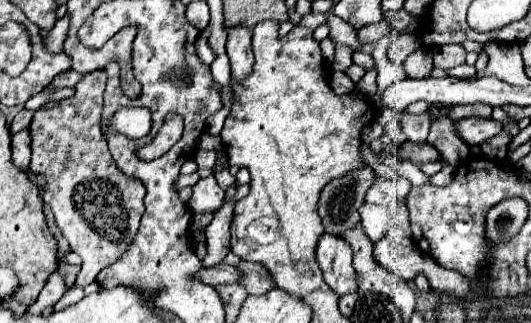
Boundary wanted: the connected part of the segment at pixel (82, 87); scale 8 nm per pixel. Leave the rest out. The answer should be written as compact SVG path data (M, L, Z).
M103 69L87 73L77 85L75 93L63 101L59 101L53 109L47 111L37 111L31 119L31 171L35 175L45 175L45 185L41 191L43 201L51 207L55 215L55 223L61 229L63 237L69 241L71 249L81 255L83 265L75 283L70 289L84 289L93 283L99 275L99 271L113 261L117 261L131 241L135 239L135 233L139 229L141 215L145 211L143 207L143 197L145 197L145 187L137 179L127 179L117 167L115 161L111 159L111 153L107 149L107 141L99 129L99 117L103 109L103 91L105 91L105 81L107 75Z

